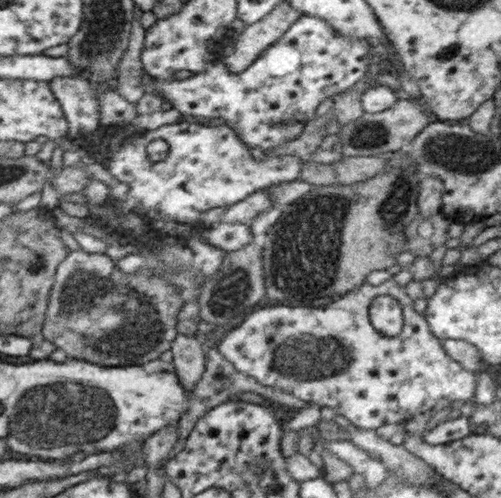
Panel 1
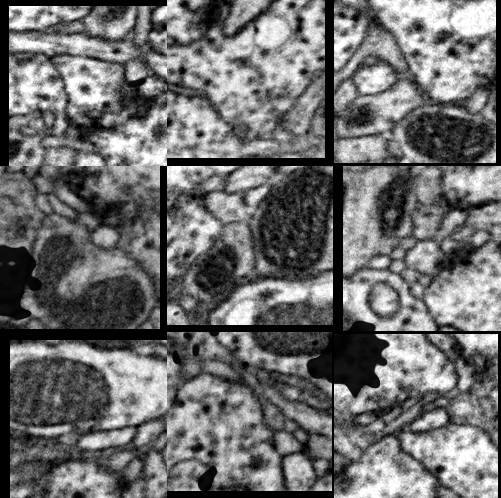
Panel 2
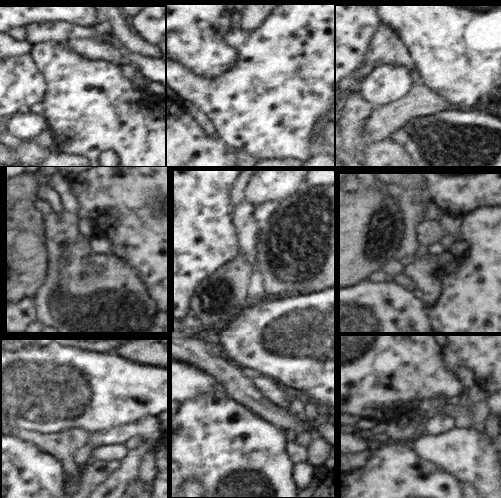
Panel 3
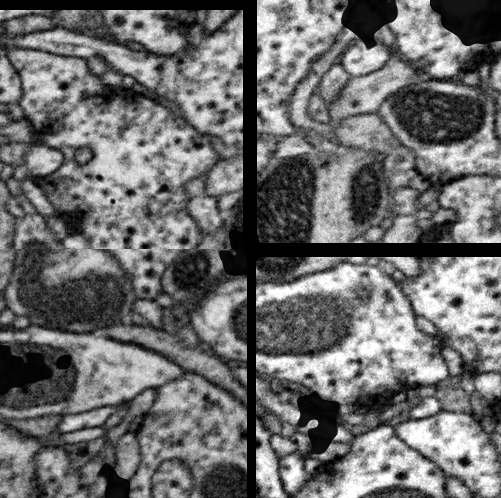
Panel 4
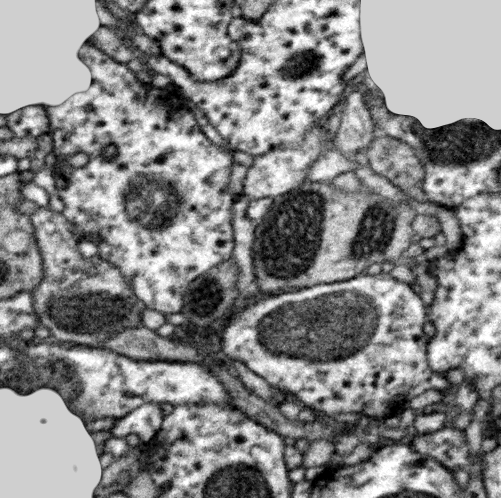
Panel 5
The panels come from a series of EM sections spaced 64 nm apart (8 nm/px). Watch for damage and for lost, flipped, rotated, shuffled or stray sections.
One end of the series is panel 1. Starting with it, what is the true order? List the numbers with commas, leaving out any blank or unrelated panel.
1, 2, 4, 3, 5

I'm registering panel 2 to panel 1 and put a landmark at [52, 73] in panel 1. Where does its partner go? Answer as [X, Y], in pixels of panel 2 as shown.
[60, 49]

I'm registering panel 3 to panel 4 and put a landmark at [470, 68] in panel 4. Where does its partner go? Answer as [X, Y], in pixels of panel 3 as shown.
[489, 99]

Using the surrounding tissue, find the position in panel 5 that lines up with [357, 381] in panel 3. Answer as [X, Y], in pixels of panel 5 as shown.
[350, 377]

